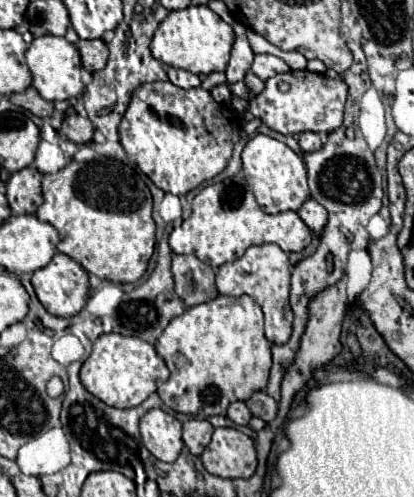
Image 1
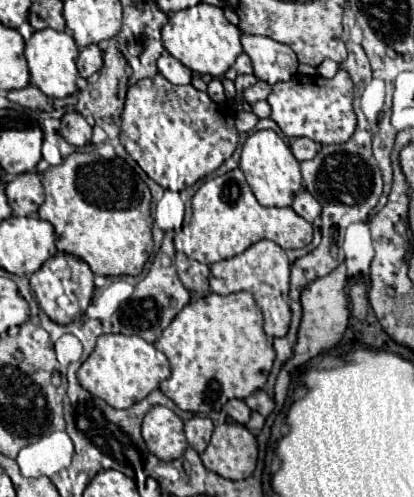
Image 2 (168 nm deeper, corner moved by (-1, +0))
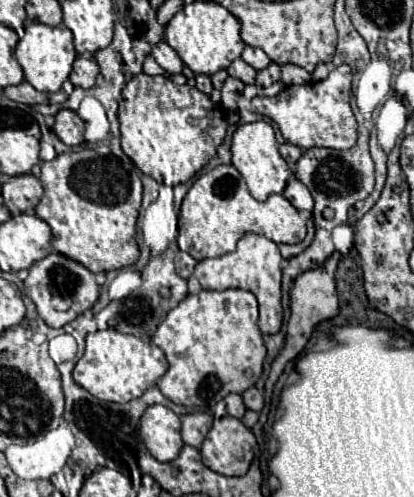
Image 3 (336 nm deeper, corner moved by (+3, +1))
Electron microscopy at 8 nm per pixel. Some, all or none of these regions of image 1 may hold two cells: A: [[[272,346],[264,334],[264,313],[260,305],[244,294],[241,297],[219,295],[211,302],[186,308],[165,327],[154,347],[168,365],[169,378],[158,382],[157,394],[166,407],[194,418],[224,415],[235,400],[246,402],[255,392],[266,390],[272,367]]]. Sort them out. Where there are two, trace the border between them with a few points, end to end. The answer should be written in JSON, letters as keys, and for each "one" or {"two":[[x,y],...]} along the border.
{"A":"one"}

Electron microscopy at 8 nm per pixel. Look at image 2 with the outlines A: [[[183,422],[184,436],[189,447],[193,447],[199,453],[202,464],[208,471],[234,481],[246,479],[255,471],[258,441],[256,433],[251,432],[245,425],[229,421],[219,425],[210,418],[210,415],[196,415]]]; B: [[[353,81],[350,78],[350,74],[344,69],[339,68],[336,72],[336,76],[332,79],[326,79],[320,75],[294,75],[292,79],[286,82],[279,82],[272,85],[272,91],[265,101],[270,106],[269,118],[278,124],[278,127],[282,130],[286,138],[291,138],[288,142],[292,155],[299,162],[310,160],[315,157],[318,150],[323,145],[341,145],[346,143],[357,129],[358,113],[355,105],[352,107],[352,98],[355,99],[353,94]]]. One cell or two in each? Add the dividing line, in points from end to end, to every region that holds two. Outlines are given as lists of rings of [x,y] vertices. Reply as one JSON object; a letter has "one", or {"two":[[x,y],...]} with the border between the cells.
{"A":{"two":[[216,424],[205,449],[199,454]]},"B":{"two":[[291,138],[305,136],[311,138],[320,146]]}}

